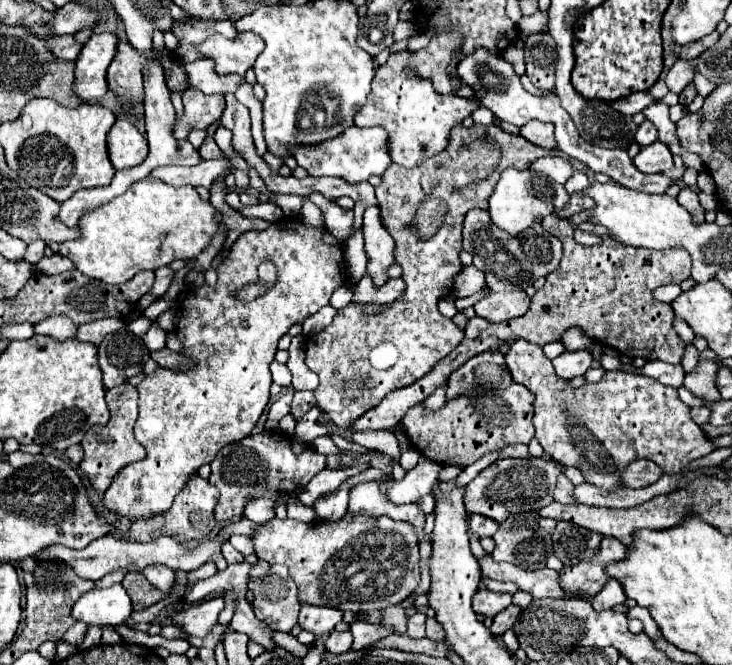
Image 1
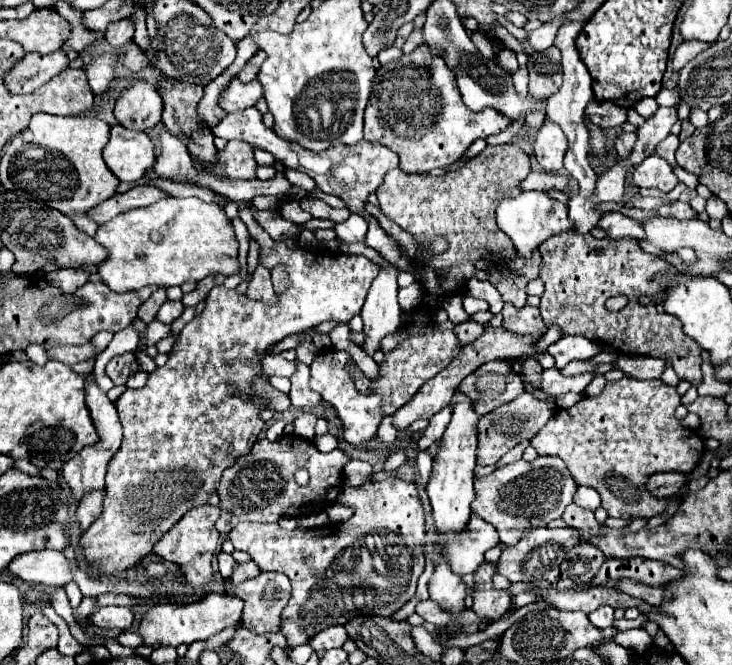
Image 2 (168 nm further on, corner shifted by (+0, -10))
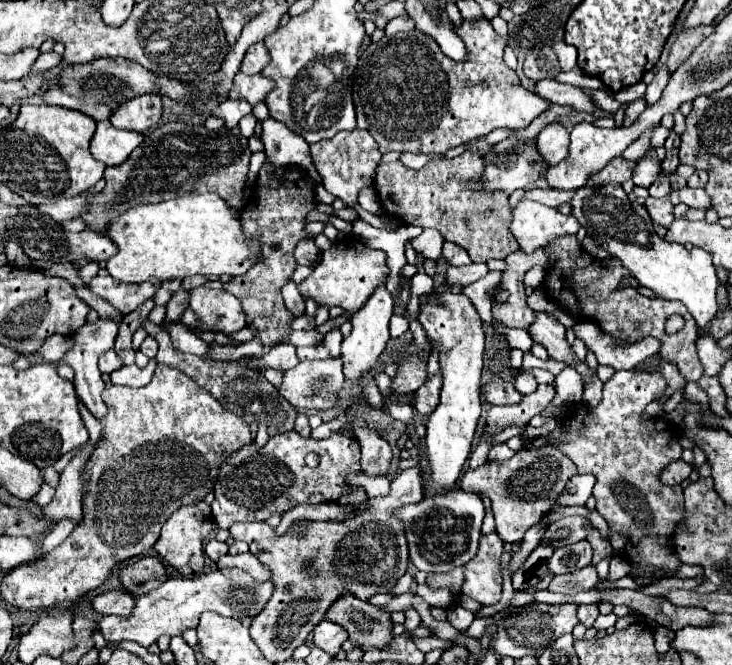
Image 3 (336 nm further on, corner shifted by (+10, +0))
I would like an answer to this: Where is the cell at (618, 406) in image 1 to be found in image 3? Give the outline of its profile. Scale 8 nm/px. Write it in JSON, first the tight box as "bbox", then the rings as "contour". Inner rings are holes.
{"bbox":[549,370,685,576],"contour":[[[629,370],[629,372],[615,372],[615,376],[605,382],[603,388],[603,400],[597,408],[591,406],[575,406],[575,410],[569,414],[567,420],[563,420],[561,428],[557,432],[551,432],[549,438],[565,438],[565,442],[557,442],[553,446],[559,446],[563,454],[567,454],[573,464],[577,466],[579,474],[593,474],[597,478],[597,484],[593,488],[593,496],[597,498],[597,512],[607,520],[611,532],[627,536],[627,546],[623,548],[625,558],[629,558],[635,564],[649,564],[665,572],[667,576],[673,576],[681,560],[673,552],[673,534],[677,526],[681,526],[685,518],[685,504],[683,504],[683,489],[681,486],[667,486],[661,484],[659,474],[663,468],[681,458],[683,448],[677,442],[681,436],[681,430],[673,428],[667,420],[663,424],[657,424],[659,420],[643,420],[641,412],[651,400],[659,400],[659,396],[665,390],[665,380],[663,376],[641,372],[641,370]]]}

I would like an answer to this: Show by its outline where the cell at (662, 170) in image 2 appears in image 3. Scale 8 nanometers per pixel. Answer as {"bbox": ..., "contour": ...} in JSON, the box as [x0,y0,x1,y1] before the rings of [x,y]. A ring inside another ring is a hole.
{"bbox":[633,156,659,188],"contour":[[[645,156],[637,162],[637,168],[633,172],[633,182],[635,186],[643,186],[643,188],[649,188],[657,176],[659,176],[659,166],[657,166],[657,160],[653,160],[651,156]]]}

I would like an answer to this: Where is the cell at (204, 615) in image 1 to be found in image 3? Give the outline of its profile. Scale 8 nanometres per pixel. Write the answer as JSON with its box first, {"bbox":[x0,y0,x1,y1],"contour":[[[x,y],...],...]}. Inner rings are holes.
{"bbox":[97,568,273,646],"contour":[[[237,568],[233,570],[213,570],[213,572],[203,572],[199,576],[179,576],[167,580],[163,586],[157,590],[139,596],[135,614],[131,618],[119,618],[119,616],[103,616],[97,620],[97,630],[103,634],[107,642],[123,642],[131,640],[141,646],[151,646],[153,642],[159,640],[159,636],[181,636],[189,628],[197,628],[199,616],[205,610],[213,610],[221,616],[231,616],[237,618],[245,624],[253,616],[265,608],[273,594],[273,582],[265,580],[257,584],[247,572],[241,572]]]}

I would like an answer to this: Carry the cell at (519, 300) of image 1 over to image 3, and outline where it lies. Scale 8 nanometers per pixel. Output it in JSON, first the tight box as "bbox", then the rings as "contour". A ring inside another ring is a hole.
{"bbox":[529,312,595,384],"contour":[[[539,312],[535,322],[529,328],[529,334],[535,342],[539,342],[547,348],[549,358],[565,362],[569,368],[575,368],[581,374],[583,384],[589,384],[589,380],[595,376],[595,370],[591,370],[585,362],[575,358],[571,344],[565,340],[565,328],[555,318]]]}

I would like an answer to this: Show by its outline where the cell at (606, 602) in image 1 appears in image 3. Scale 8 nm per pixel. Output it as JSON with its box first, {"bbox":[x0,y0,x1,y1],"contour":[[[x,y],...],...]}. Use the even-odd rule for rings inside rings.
{"bbox":[577,604,599,628],"contour":[[[595,604],[579,606],[579,608],[577,608],[577,616],[579,616],[579,622],[581,622],[581,624],[585,624],[587,628],[591,628],[593,622],[595,622],[595,618],[599,616],[599,610],[597,610]]]}

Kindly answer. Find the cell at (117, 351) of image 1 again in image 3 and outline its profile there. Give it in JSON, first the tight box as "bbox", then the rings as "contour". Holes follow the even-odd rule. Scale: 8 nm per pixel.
{"bbox":[99,350,123,374],"contour":[[[109,350],[109,352],[105,352],[105,354],[99,356],[99,370],[103,374],[111,374],[113,370],[117,370],[121,366],[123,366],[121,364],[121,358],[115,354],[115,350]]]}

